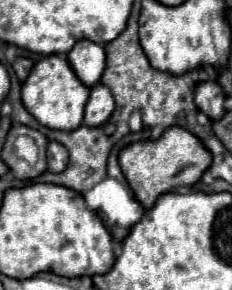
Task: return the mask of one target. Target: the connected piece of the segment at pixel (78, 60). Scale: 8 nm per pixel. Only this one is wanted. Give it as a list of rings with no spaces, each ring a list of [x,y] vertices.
[[[81,39],[67,55],[69,65],[87,87],[95,85],[105,71],[105,51],[103,45],[93,43],[89,39]]]

